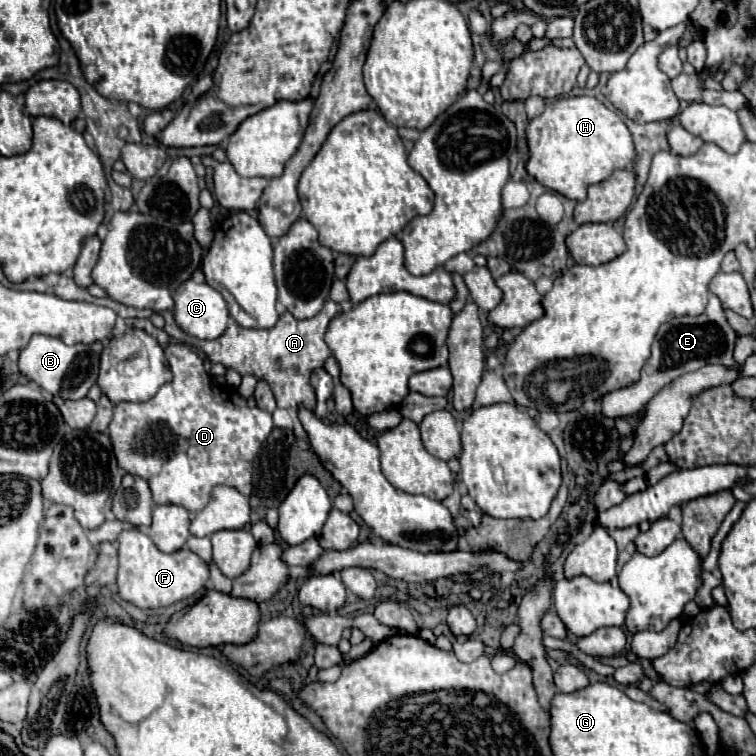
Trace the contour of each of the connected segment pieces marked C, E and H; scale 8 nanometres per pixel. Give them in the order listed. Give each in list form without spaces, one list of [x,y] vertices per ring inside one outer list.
[[[187,280],[173,292],[173,300],[175,320],[187,334],[213,340],[227,330],[227,302],[209,284],[195,284],[193,280]]]
[[[715,294],[709,296],[709,304],[705,308],[703,314],[691,318],[691,316],[683,316],[683,318],[673,318],[669,322],[665,322],[661,326],[661,330],[657,332],[657,338],[653,342],[651,348],[651,358],[649,362],[645,362],[645,366],[641,368],[641,378],[639,382],[635,382],[633,386],[623,386],[621,390],[613,390],[609,394],[605,394],[601,398],[601,406],[603,406],[603,414],[609,418],[617,418],[617,416],[633,416],[639,414],[645,404],[667,384],[671,384],[675,378],[687,374],[687,372],[695,372],[707,364],[725,364],[731,366],[733,364],[733,346],[737,340],[737,332],[729,326],[721,302]]]
[[[591,96],[559,98],[545,106],[545,112],[527,126],[527,144],[531,156],[527,172],[543,186],[571,200],[585,200],[585,190],[613,174],[613,170],[629,170],[637,152],[625,122],[609,110],[601,100]]]

